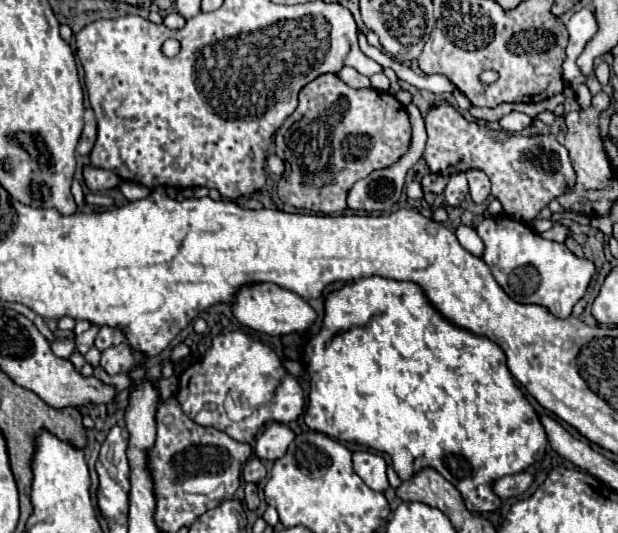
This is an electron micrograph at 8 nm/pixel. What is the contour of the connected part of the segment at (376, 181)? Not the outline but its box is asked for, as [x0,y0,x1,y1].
[347,104,427,212]

